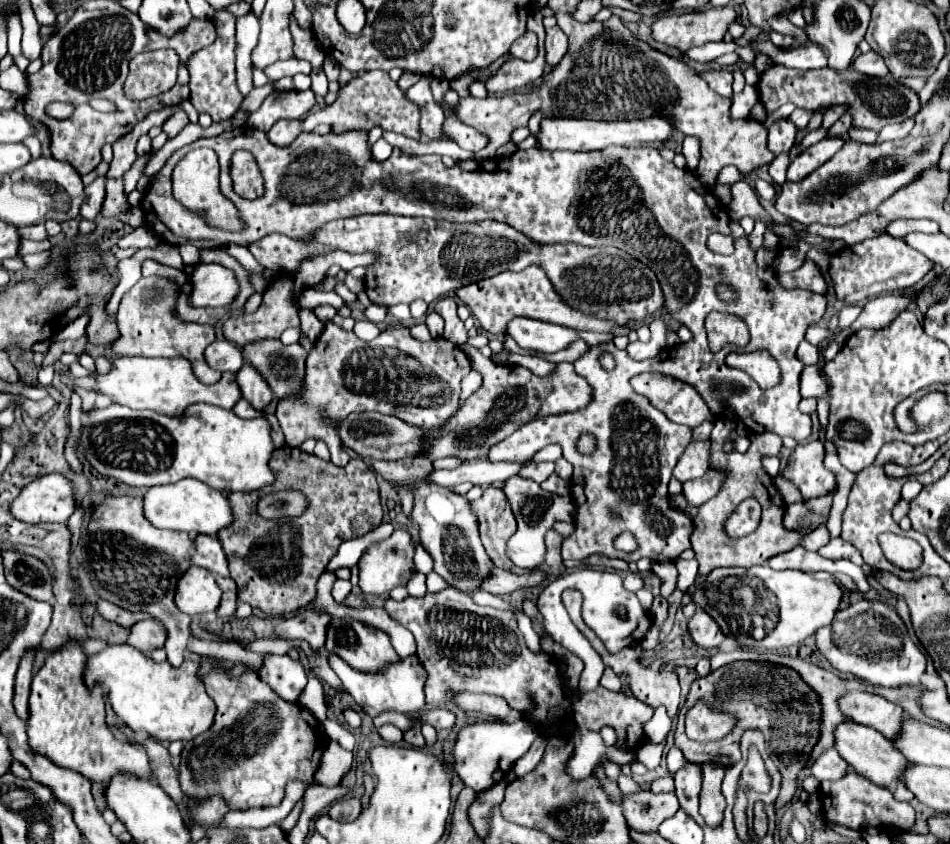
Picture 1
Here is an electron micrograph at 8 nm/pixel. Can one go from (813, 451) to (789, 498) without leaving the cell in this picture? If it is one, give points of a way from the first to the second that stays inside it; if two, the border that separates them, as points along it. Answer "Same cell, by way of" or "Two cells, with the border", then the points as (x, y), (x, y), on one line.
Two cells, with the border (782, 474), (784, 478), (792, 481), (793, 485), (797, 486), (804, 501)

